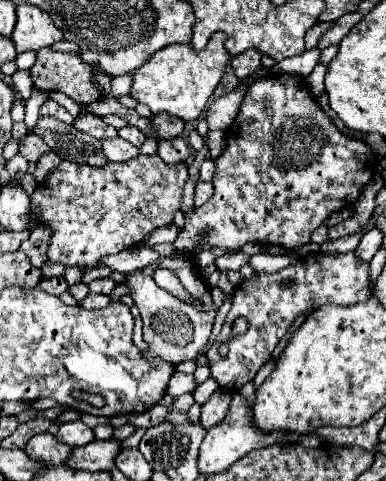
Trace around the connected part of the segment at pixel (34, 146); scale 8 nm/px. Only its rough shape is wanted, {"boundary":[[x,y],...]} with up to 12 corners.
{"boundary":[[30,134],[20,140],[18,152],[26,160],[36,162],[48,144]]}

